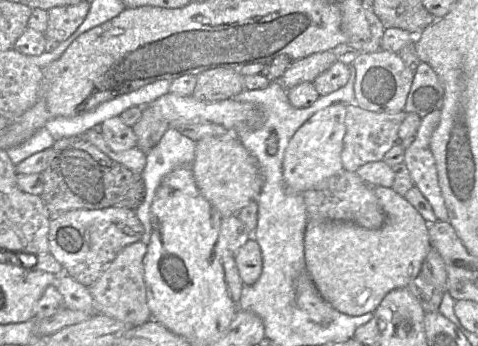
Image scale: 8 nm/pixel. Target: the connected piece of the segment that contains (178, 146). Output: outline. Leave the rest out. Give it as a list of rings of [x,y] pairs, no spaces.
[[[169,127],[160,141],[147,152],[146,165],[141,173],[145,184],[145,197],[135,212],[144,227],[140,240],[146,245],[151,234],[150,207],[163,178],[176,168],[191,166],[195,158],[196,143],[176,129]]]

